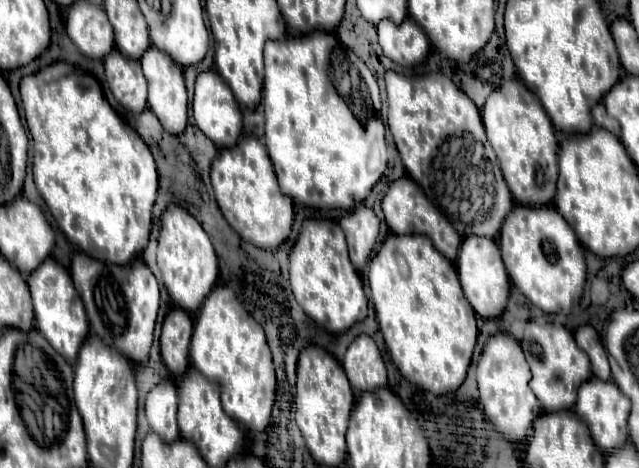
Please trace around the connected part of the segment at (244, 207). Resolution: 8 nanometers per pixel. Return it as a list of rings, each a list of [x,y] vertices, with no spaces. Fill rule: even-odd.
[[[243,135],[235,147],[221,149],[217,153],[211,165],[211,185],[223,217],[251,245],[277,249],[291,233],[293,199],[289,199],[289,195],[281,195],[273,163],[269,163],[265,145],[257,137]]]

